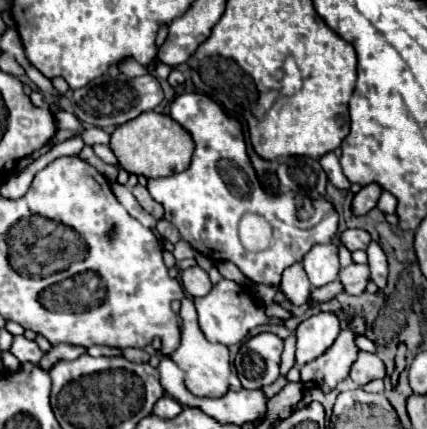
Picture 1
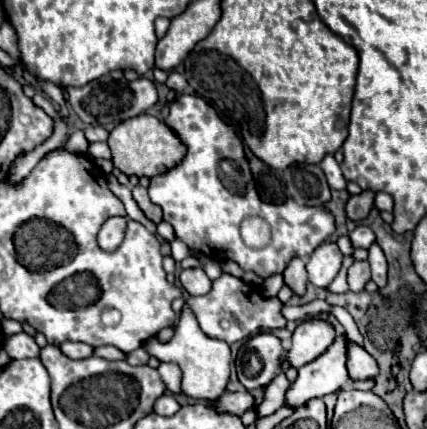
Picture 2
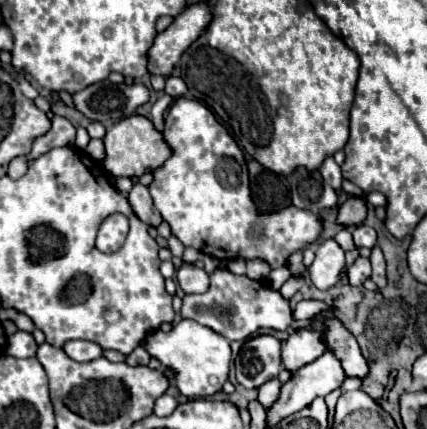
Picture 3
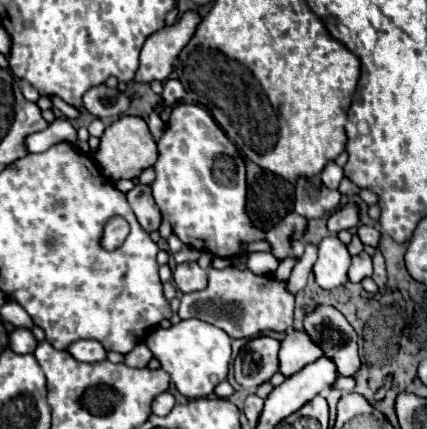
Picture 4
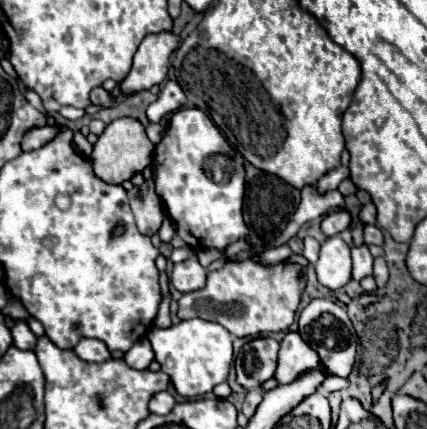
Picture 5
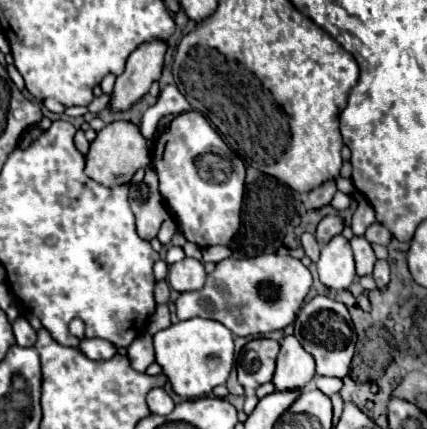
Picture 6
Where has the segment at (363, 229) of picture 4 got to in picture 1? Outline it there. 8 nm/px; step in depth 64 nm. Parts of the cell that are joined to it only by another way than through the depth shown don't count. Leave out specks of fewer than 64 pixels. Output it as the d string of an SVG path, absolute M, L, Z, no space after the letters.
M344 230L340 234L340 244L344 244L350 252L366 250L370 244L370 236L364 230Z

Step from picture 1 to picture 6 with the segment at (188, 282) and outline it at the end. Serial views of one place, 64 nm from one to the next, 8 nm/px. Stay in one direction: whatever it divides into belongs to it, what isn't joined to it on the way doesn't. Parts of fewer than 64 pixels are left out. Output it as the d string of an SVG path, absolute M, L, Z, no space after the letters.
M184 258L170 266L168 272L168 284L178 292L190 292L200 290L204 286L202 276L206 278L206 270L202 270L202 262L194 258Z

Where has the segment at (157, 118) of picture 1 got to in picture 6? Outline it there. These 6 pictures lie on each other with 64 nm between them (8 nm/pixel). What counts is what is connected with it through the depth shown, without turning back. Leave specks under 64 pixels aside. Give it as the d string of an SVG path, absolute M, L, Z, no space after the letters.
M112 122L104 126L98 132L98 138L90 144L90 152L86 156L86 172L102 186L114 186L114 184L128 184L130 178L138 168L146 168L150 164L150 150L152 142L146 140L140 132L140 128L132 122Z

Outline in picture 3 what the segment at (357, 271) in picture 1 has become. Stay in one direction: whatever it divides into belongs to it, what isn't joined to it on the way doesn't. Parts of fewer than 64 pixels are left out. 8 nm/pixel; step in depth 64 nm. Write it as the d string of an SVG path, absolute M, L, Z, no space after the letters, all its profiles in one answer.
M356 258L356 262L348 270L350 286L362 286L366 278L370 278L370 260L368 258Z

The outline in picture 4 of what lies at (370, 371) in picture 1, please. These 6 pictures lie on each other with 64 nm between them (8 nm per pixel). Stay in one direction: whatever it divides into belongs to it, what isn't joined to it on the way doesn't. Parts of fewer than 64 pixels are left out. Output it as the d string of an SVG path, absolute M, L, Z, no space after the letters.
M316 306L306 312L304 332L336 362L340 376L354 376L362 368L356 332L334 306Z

